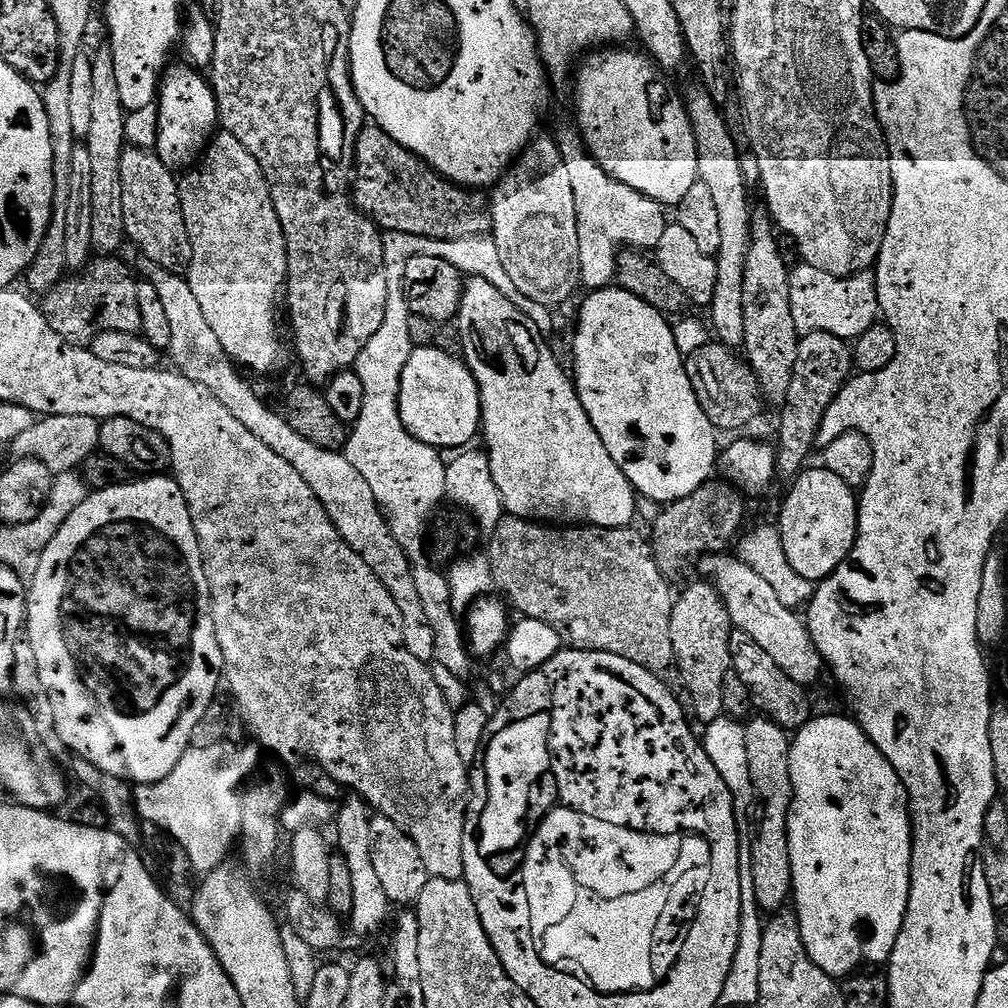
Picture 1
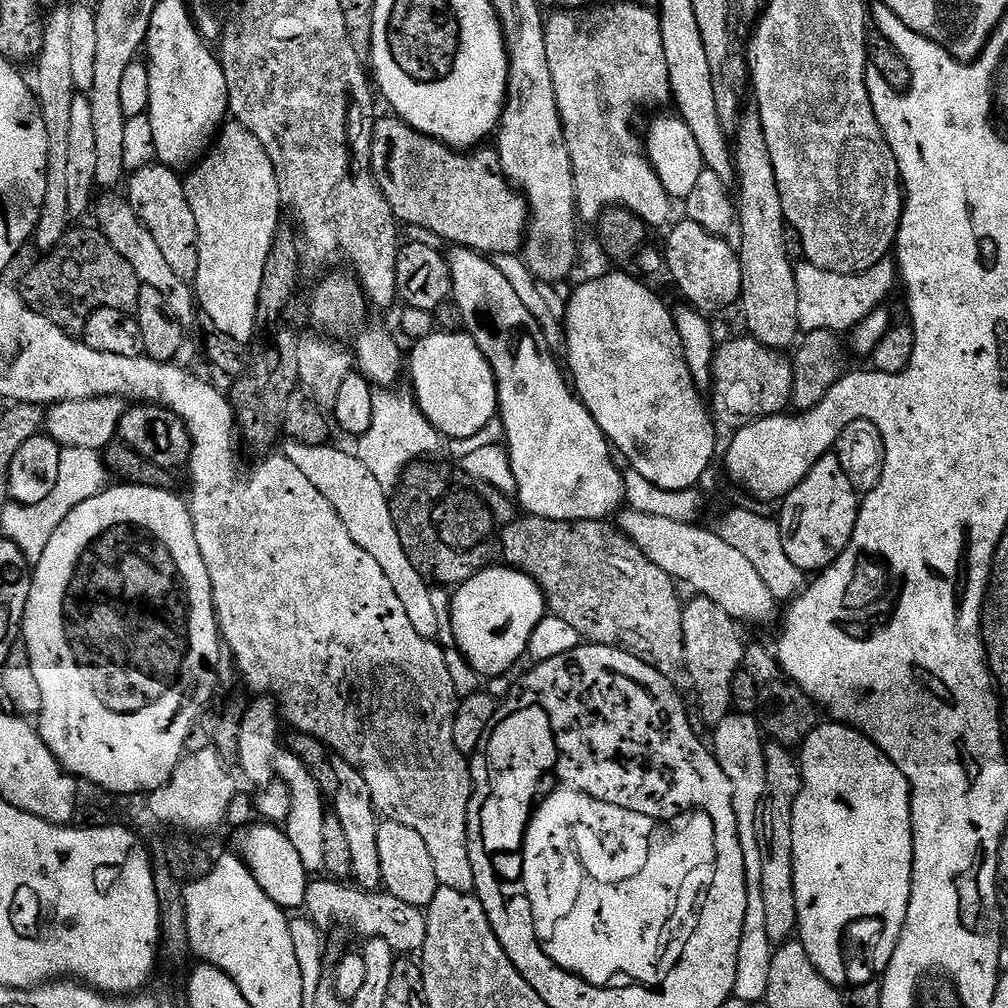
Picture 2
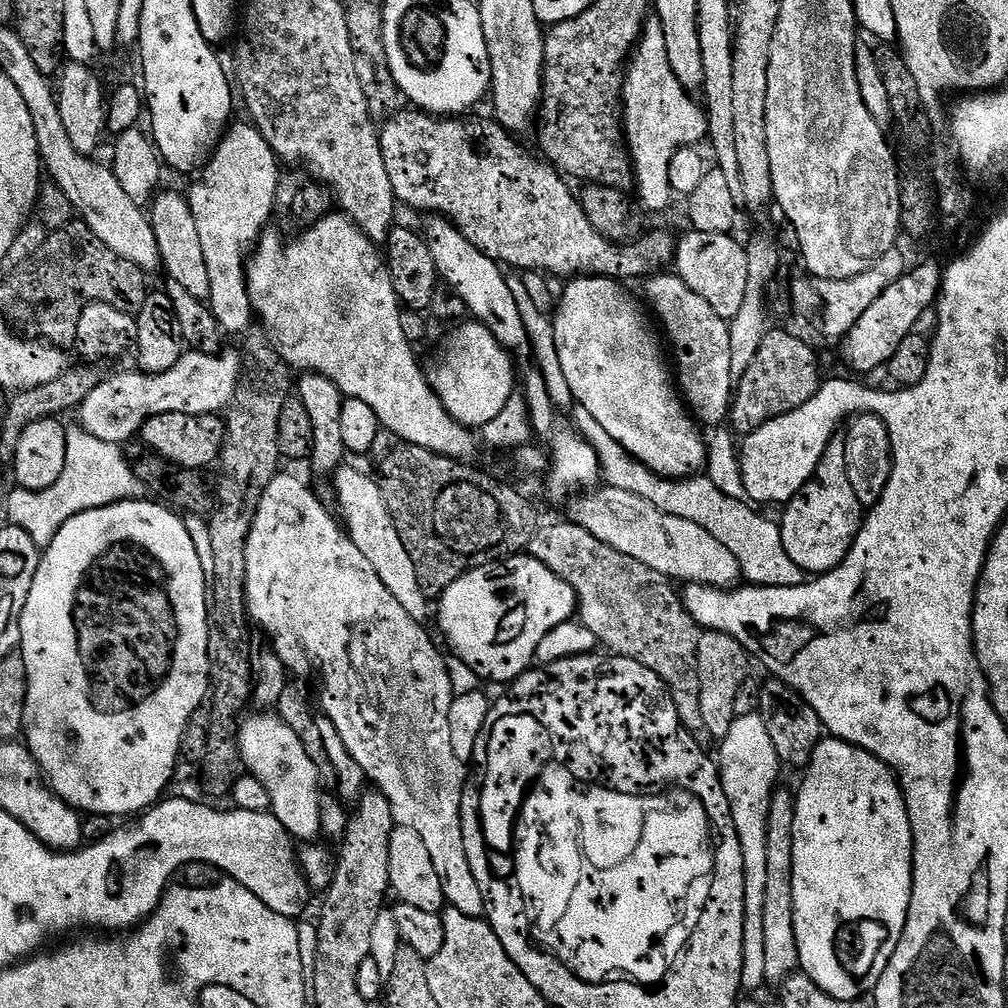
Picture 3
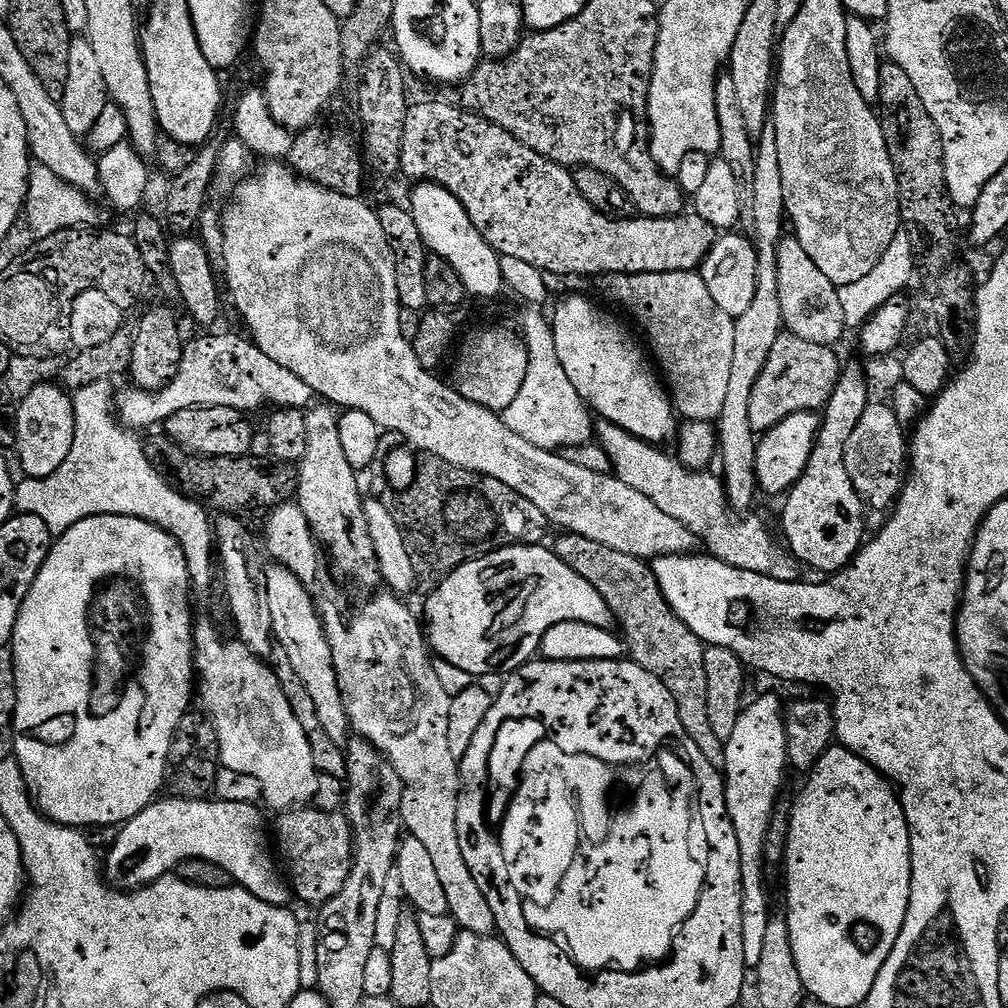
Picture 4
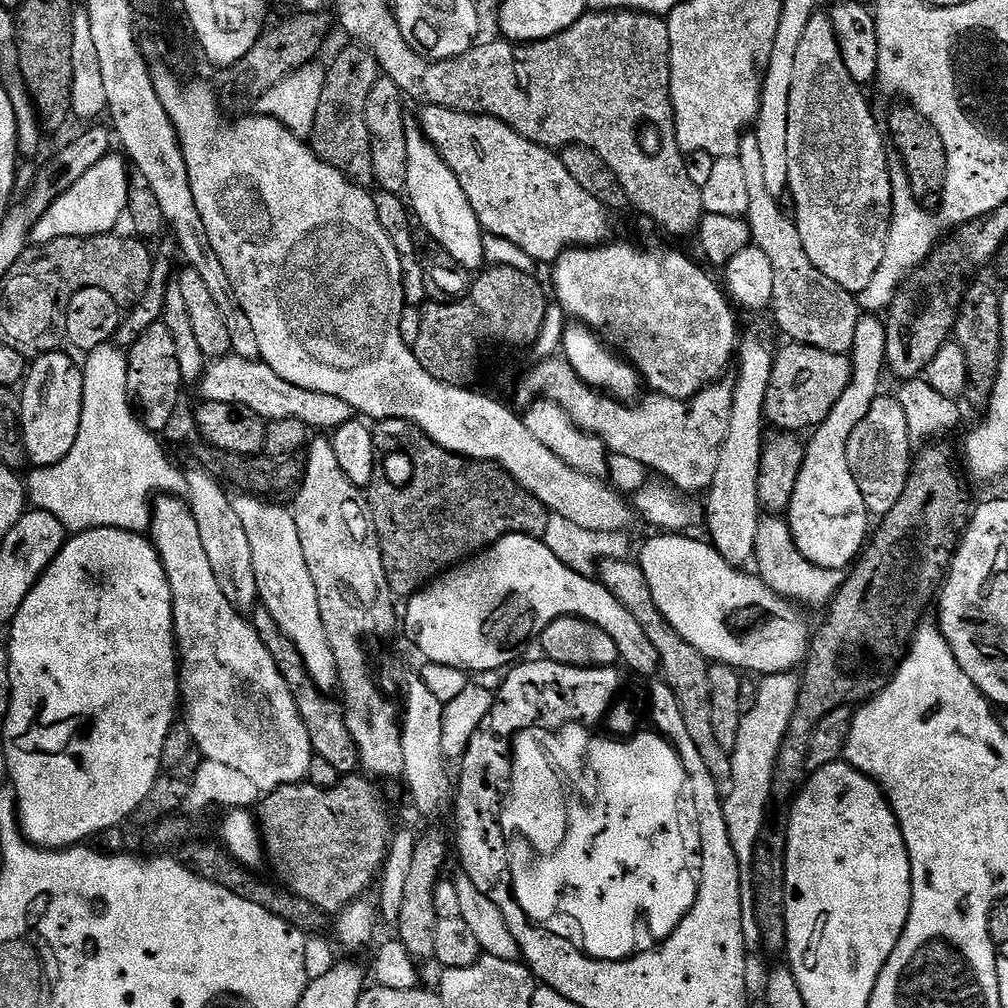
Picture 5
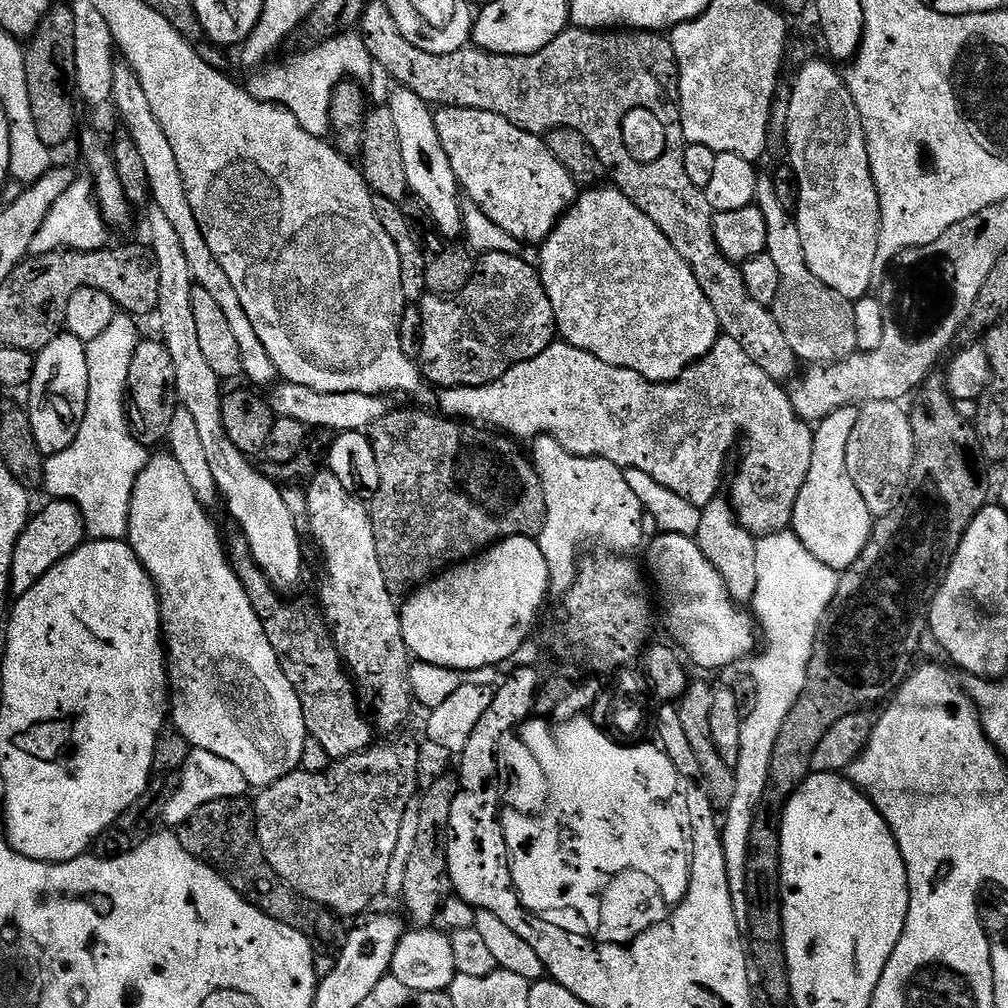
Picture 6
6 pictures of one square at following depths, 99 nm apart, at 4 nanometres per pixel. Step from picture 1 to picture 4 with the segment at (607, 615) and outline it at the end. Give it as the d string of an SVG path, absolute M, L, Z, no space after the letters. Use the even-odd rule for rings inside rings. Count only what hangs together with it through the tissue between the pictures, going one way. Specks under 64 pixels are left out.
M560 534L556 544L554 543L554 551L558 558L562 558L562 562L566 562L566 566L570 566L570 570L582 574L582 578L586 578L586 582L590 582L590 586L594 586L594 590L602 594L606 606L610 606L618 628L620 624L619 631L622 633L627 655L644 670L650 670L650 674L654 674L654 678L658 678L662 686L666 686L666 690L674 694L684 736L691 744L698 746L698 750L702 750L706 762L710 762L717 770L723 769L725 741L720 740L718 734L714 734L710 726L710 710L706 710L706 645L692 633L686 622L682 622L682 618L678 618L678 614L674 614L658 586L658 578L654 578L651 567L636 556L622 554L622 550L610 550L610 546L602 546L602 542L590 542L590 538L571 534Z

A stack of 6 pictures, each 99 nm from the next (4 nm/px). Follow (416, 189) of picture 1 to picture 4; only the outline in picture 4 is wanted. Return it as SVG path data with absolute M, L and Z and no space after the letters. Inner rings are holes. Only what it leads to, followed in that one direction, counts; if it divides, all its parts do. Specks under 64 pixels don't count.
M424 100L421 104L413 103L409 107L406 126L402 130L400 172L408 175L412 182L441 184L450 190L450 194L462 202L466 214L470 214L470 222L478 226L478 234L482 234L482 238L486 238L489 246L501 256L530 262L530 266L549 277L599 278L609 276L611 272L637 276L659 272L695 272L716 244L718 229L710 226L706 218L695 214L666 218L636 214L633 215L633 220L602 214L590 206L582 194L578 194L578 186L569 169L542 158L542 154L518 142L518 138L485 116L475 116L465 108L452 104L443 104L440 100Z

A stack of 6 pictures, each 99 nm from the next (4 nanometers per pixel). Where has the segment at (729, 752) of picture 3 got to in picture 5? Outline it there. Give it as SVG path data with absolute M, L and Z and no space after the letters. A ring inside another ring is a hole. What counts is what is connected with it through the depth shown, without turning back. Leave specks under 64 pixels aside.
M780 672L777 676L765 676L756 684L756 700L751 708L741 715L740 729L734 750L730 753L732 758L732 783L726 792L723 801L725 824L728 827L729 842L732 850L741 865L748 866L752 863L754 846L758 842L761 832L766 827L766 815L768 804L772 800L772 776L776 773L776 759L780 753L780 747L785 736L788 735L790 718L796 709L796 699L800 696L800 681L792 672Z

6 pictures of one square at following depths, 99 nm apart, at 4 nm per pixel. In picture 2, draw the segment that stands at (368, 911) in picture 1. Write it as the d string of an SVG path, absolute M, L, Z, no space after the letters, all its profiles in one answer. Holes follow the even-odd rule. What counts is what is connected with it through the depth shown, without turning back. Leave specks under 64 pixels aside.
M336 758L333 759L334 774L338 774L338 790L330 797L330 808L342 822L342 831L350 845L350 851L354 866L352 867L351 879L363 891L371 894L382 885L382 862L378 862L378 830L382 820L378 815L370 786L366 786L366 778L350 762ZM357 880L357 881L356 881Z

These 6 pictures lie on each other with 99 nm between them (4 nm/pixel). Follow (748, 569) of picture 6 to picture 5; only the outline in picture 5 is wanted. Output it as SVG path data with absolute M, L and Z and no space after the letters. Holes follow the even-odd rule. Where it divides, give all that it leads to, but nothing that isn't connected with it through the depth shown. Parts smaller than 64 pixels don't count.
M748 336L739 341L738 344L738 364L740 360L740 369L736 372L736 380L732 384L732 410L730 414L730 422L727 423L726 438L723 439L722 446L719 448L717 469L714 472L714 478L711 479L711 486L707 489L706 497L708 500L704 503L704 524L708 526L708 532L710 538L716 549L715 553L721 558L727 561L733 566L744 566L744 563L751 563L755 557L756 544L757 544L757 530L762 519L762 509L760 506L760 495L759 495L759 479L760 479L760 466L761 466L761 454L763 452L763 443L766 439L766 432L763 432L762 426L764 427L764 402L766 400L766 390L770 386L770 374L772 373L772 362L774 359L774 348L771 348L766 341L760 336Z

